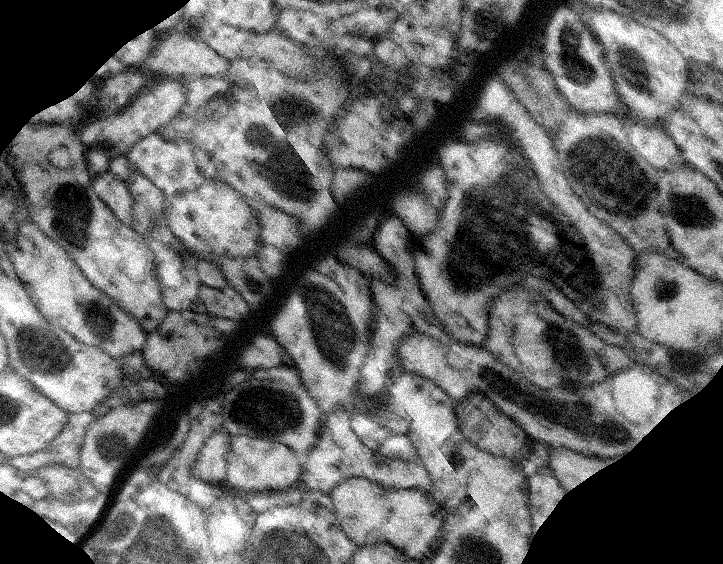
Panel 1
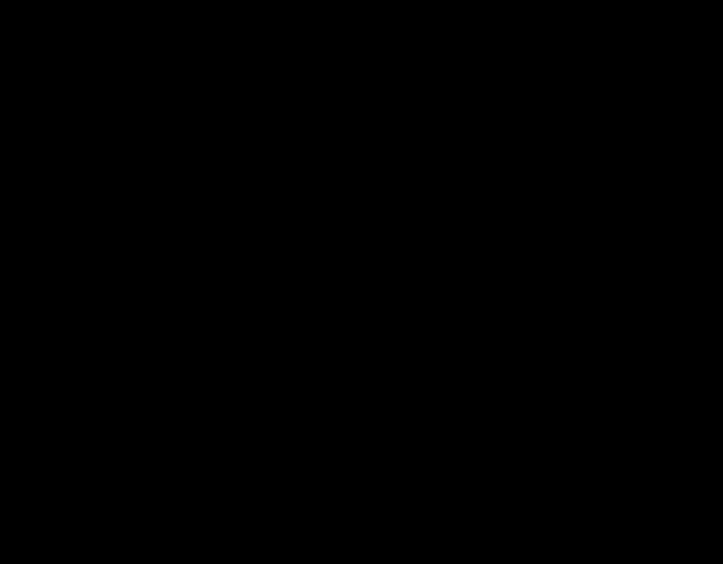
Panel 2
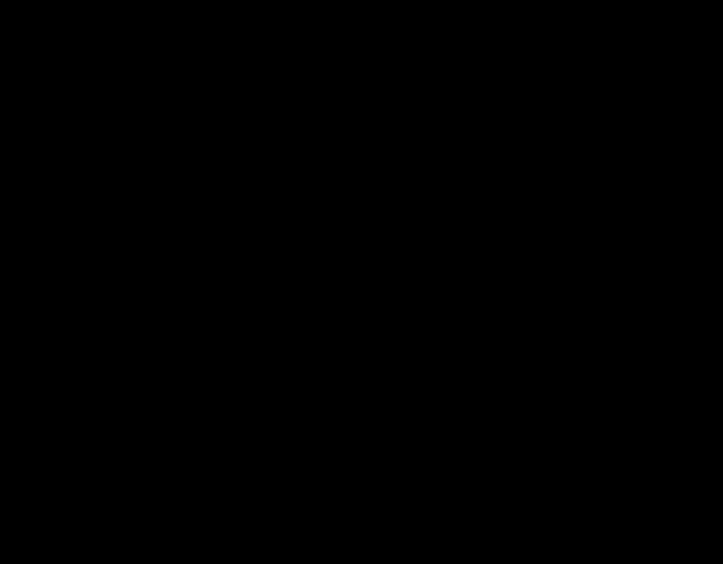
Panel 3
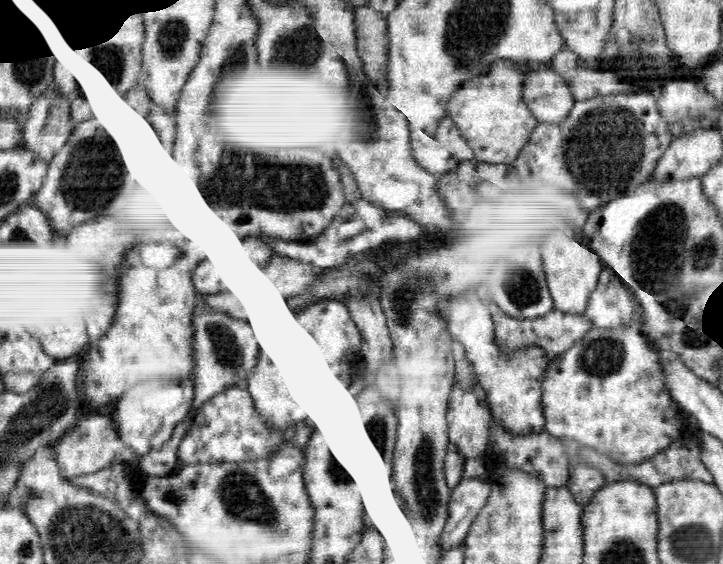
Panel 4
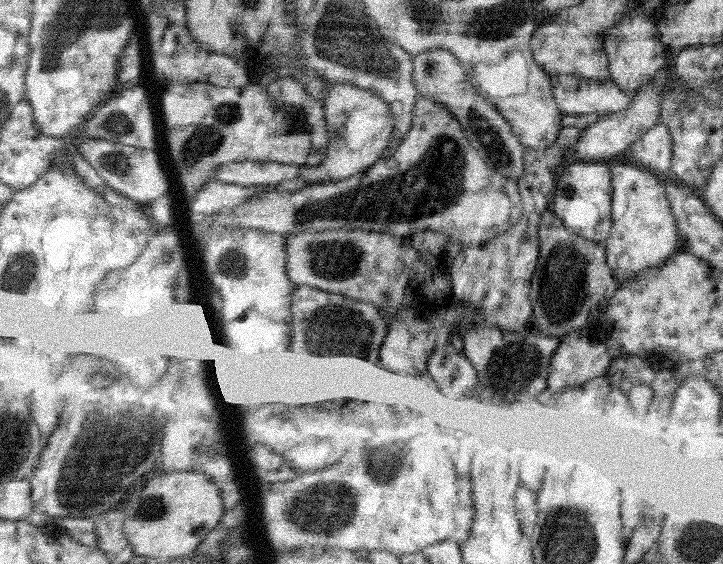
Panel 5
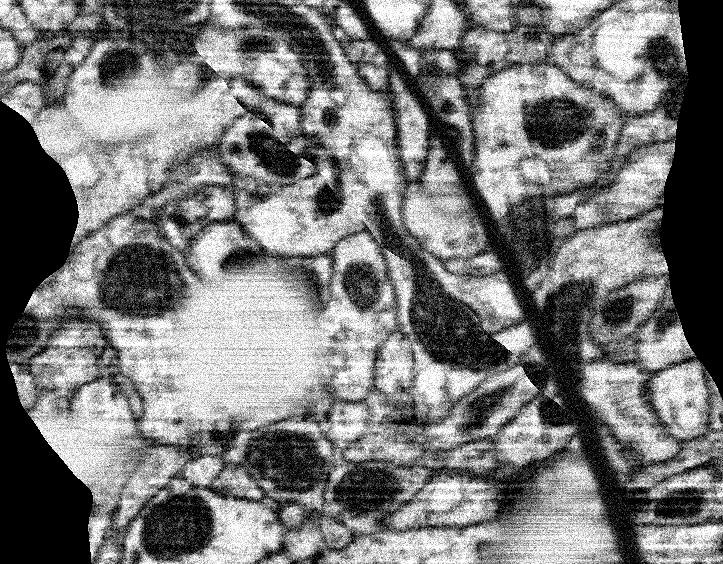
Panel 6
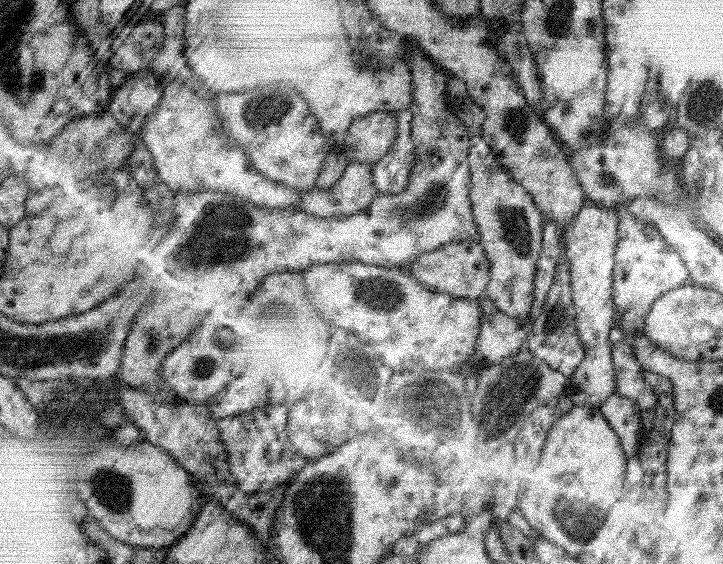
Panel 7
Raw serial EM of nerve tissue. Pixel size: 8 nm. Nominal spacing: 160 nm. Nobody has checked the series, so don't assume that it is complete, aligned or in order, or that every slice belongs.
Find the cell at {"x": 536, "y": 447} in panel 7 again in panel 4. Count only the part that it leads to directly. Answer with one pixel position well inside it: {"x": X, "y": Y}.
{"x": 469, "y": 498}

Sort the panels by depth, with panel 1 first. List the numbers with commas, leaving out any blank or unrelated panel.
1, 4, 5, 6, 7

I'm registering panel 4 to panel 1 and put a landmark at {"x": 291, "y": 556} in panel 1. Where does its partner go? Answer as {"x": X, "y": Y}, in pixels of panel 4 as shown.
{"x": 593, "y": 159}

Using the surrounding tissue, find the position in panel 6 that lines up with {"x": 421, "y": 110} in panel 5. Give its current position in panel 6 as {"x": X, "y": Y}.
{"x": 502, "y": 286}

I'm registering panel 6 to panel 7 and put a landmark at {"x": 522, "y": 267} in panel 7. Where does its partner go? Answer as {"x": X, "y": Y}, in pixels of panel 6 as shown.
{"x": 414, "y": 446}

